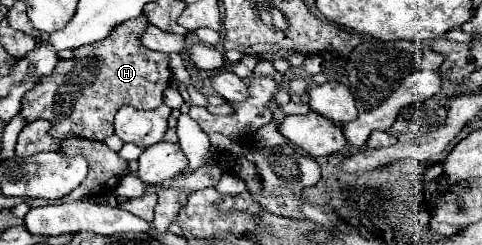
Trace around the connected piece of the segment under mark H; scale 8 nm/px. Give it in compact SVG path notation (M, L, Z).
M142 16L134 22L124 22L118 30L112 30L102 42L82 46L68 62L58 62L50 78L42 78L22 98L22 116L28 122L44 118L54 124L54 136L82 136L104 142L112 136L114 114L122 106L136 106L140 110L152 110L162 104L162 92L170 84L168 54L148 50L138 42L138 34L148 26Z

